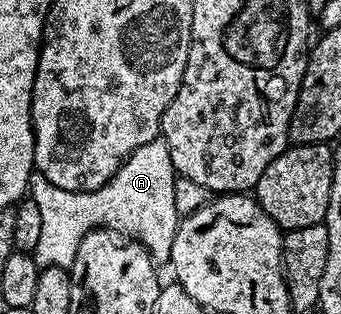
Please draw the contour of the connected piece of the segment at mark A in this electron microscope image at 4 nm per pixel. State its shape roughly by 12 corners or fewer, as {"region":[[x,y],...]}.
{"region":[[161,138],[108,184],[61,190],[32,171],[40,269],[70,270],[87,232],[171,259],[181,219]]}

